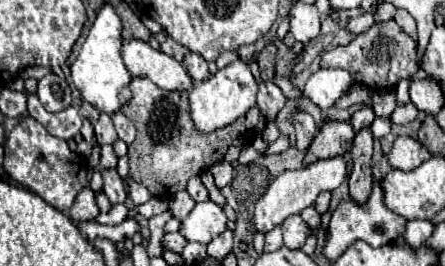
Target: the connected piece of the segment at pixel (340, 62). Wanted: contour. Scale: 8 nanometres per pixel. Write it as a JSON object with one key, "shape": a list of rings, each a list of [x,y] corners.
{"shape":[[[386,21],[370,27],[366,33],[362,33],[358,39],[350,41],[348,45],[332,47],[322,55],[320,67],[322,69],[346,69],[352,77],[352,83],[362,83],[372,91],[384,91],[394,89],[398,81],[412,77],[418,69],[418,55],[416,55],[418,43],[406,35],[396,21]]]}

